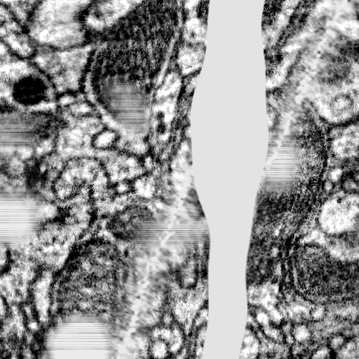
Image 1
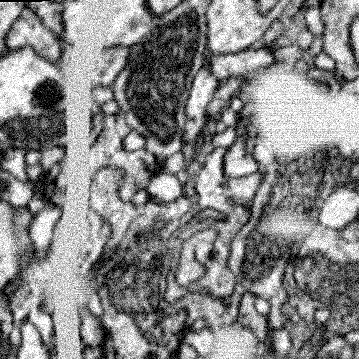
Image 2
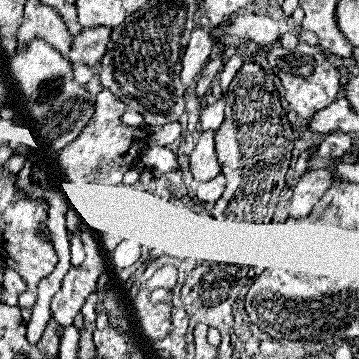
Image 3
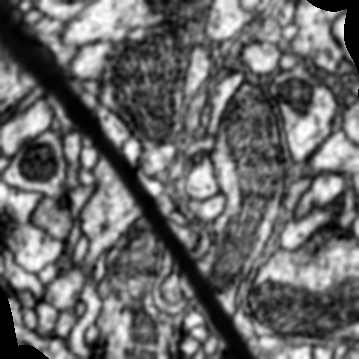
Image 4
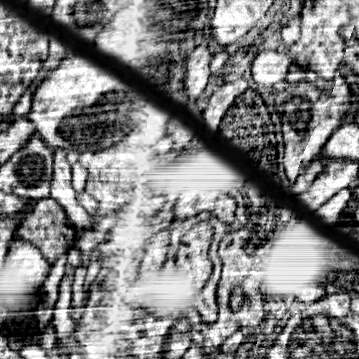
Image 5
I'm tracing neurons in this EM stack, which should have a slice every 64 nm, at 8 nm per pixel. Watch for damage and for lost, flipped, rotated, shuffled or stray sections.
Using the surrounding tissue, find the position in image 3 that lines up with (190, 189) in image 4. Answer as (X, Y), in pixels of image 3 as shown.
(195, 169)

